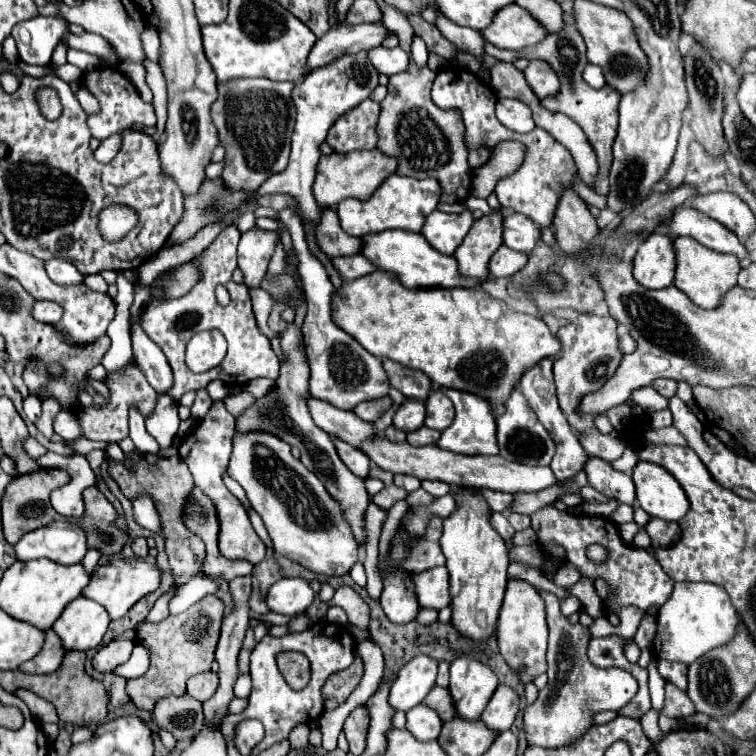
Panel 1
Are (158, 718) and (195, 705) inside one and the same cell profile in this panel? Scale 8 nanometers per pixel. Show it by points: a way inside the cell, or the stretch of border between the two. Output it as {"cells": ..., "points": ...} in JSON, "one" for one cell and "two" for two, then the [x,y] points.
{"cells":"one","points":[[159,717]]}

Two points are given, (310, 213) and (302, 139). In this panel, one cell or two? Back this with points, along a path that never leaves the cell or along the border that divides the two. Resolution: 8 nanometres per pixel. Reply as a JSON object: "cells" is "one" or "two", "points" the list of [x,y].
{"cells":"one","points":[[309,212],[306,153]]}

